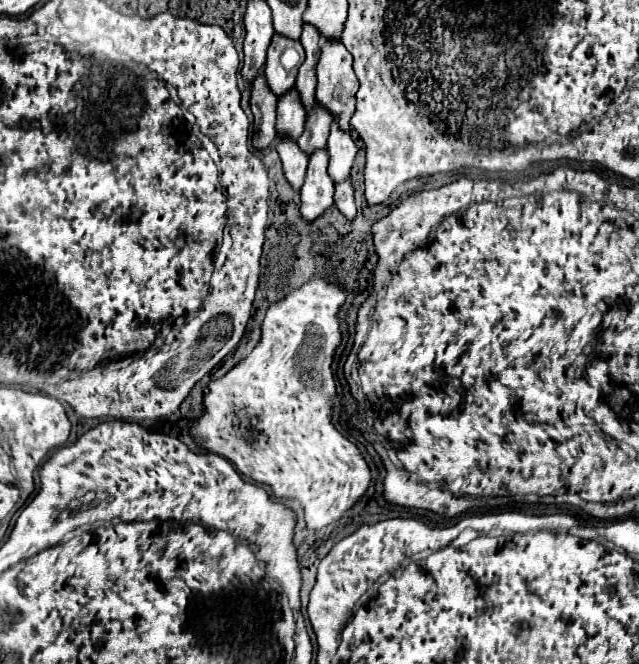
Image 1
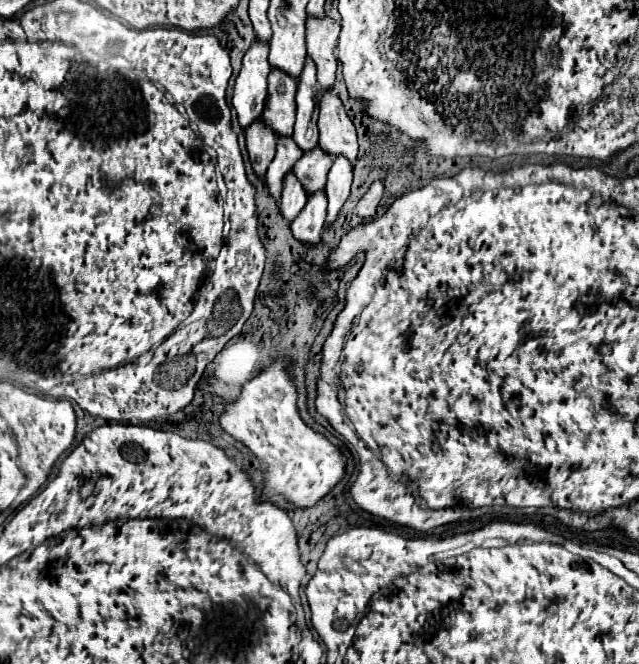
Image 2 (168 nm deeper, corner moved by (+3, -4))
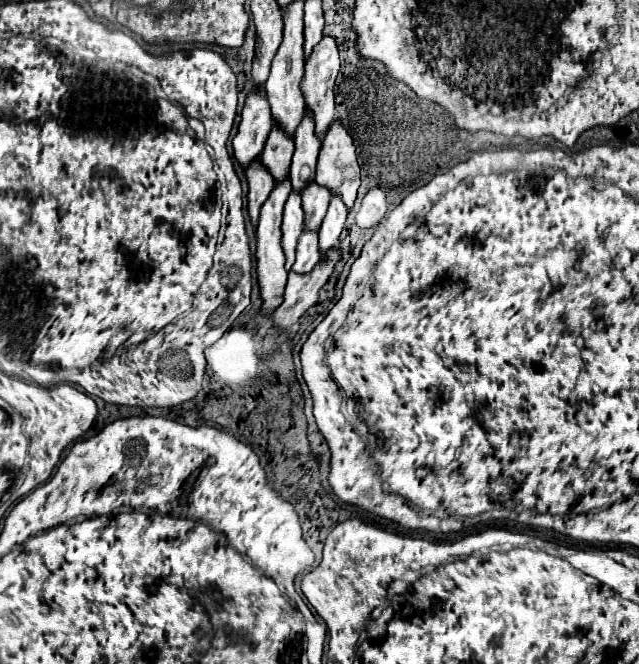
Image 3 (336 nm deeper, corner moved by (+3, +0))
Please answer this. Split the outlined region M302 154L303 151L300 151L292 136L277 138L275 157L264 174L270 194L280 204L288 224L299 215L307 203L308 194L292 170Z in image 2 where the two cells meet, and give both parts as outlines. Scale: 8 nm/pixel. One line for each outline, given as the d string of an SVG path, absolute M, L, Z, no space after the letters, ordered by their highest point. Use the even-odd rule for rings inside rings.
M282 136L276 139L275 157L269 163L267 173L264 174L270 194L275 201L280 200L285 175L294 168L302 154L303 151L300 151L292 136Z
M293 170L287 172L282 182L282 192L278 204L280 204L281 212L288 224L302 211L307 203L307 197L307 192L304 191L304 187L299 178L294 175Z

